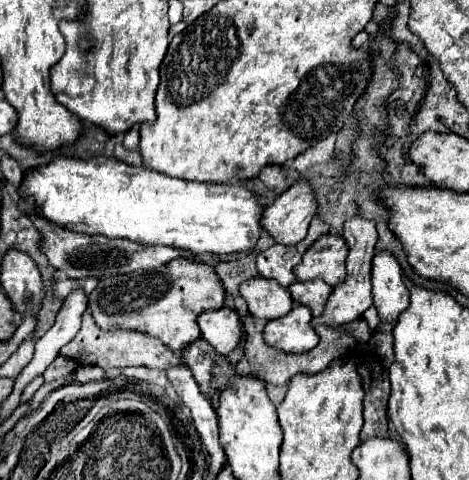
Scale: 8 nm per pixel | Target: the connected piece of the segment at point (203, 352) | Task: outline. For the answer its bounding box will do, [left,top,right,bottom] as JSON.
[182,338,216,402]

